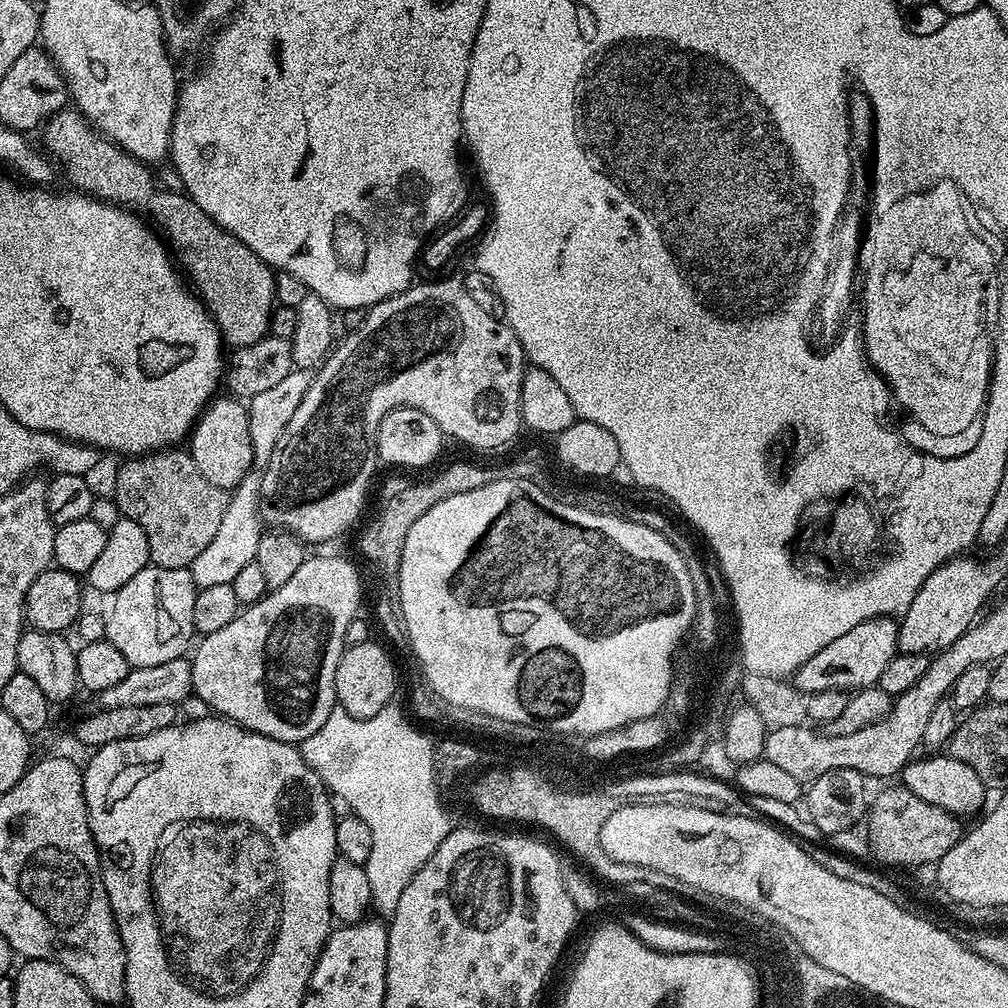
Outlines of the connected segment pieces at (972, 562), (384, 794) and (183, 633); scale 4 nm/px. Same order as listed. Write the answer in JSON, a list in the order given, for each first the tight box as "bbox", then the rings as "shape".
[{"bbox":[899,554,1004,656],"shape":[[[961,554],[955,560],[948,560],[941,568],[934,570],[934,574],[930,574],[930,578],[926,578],[926,582],[922,582],[922,590],[918,590],[918,594],[914,594],[914,602],[910,602],[908,609],[899,617],[899,651],[928,656],[947,650],[954,642],[958,642],[958,638],[962,638],[966,629],[976,623],[978,617],[985,611],[984,603],[991,598],[992,591],[1003,580],[1004,568],[996,560],[975,560],[972,554]]]},{"bbox":[299,702,454,914],"shape":[[[393,702],[378,710],[374,718],[355,720],[343,710],[333,711],[322,730],[310,734],[299,744],[302,758],[324,780],[332,796],[346,798],[351,815],[366,822],[370,835],[374,837],[374,847],[370,849],[370,858],[364,863],[366,878],[370,878],[370,894],[375,911],[391,914],[402,898],[402,890],[410,886],[410,878],[422,870],[422,866],[442,846],[444,839],[454,827],[454,821],[448,817],[445,801],[438,801],[432,786],[431,760],[428,744],[417,736],[420,730],[404,717],[404,712]]]},{"bbox":[103,568,197,668],"shape":[[[143,568],[111,597],[112,609],[108,612],[103,635],[133,668],[174,662],[174,658],[184,656],[193,643],[197,591],[191,571],[187,568]]]}]

